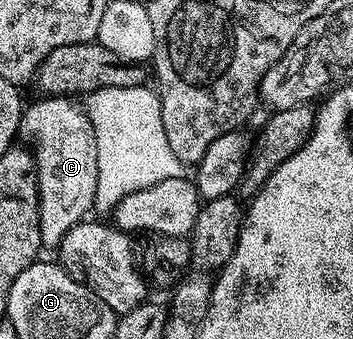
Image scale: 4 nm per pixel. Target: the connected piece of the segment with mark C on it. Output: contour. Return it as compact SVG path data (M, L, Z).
M46 97L38 99L35 105L27 104L22 115L21 132L35 133L38 136L36 148L36 172L38 175L38 214L40 215L40 235L43 246L57 247L62 237L72 227L76 227L94 209L96 183L98 182L98 164L96 147L90 119L85 108L77 109L70 97Z

